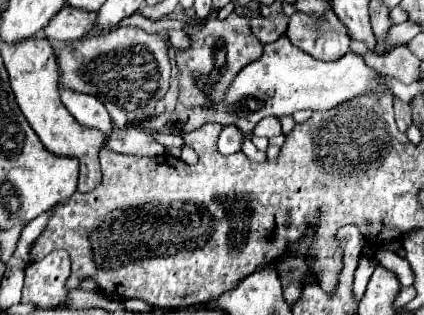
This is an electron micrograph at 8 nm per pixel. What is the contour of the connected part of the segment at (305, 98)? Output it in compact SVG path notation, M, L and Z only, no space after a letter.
M280 37L278 41L264 45L264 55L254 63L248 63L236 79L232 79L228 87L228 95L224 95L224 103L220 107L186 107L180 111L166 111L156 115L154 119L144 119L140 123L128 123L128 127L148 129L152 133L176 133L184 135L202 127L204 123L220 123L220 125L234 125L244 133L242 153L252 162L263 162L267 159L265 152L258 150L251 141L252 129L256 123L268 115L284 117L292 115L298 109L312 109L312 111L328 111L356 95L382 95L390 91L386 85L380 83L378 73L366 67L362 57L354 53L346 53L338 61L316 61L308 53L294 47L288 37Z

